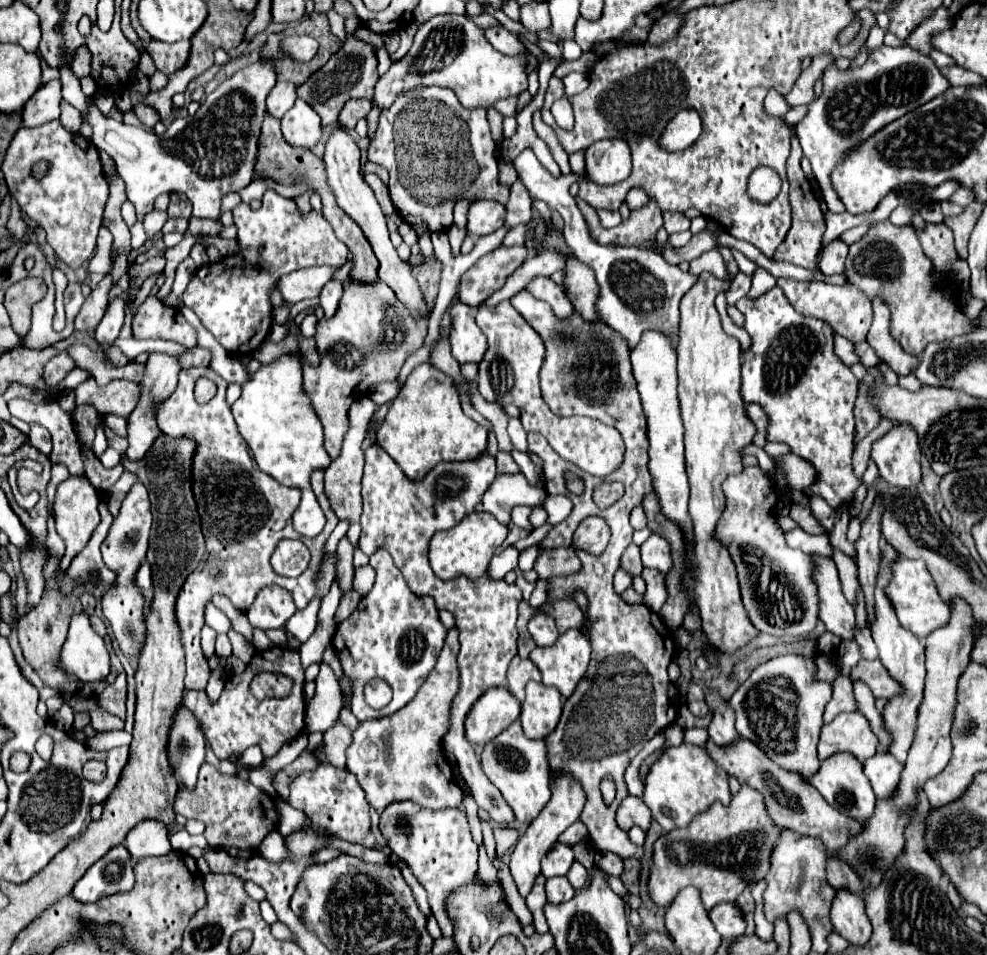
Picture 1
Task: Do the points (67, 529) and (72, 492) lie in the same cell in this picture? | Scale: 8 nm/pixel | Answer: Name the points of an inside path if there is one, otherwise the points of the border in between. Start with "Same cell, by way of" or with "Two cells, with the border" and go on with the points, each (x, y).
Same cell, by way of (62, 508)

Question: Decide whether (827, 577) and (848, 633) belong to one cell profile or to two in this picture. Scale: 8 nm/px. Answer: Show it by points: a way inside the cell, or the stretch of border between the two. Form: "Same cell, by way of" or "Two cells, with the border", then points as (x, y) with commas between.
Same cell, by way of (841, 630)

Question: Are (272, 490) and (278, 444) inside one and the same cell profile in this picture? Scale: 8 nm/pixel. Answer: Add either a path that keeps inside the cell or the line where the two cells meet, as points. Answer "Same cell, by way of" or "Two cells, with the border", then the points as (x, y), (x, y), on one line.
Two cells, with the border (250, 450), (253, 462), (256, 462), (260, 471), (265, 471), (266, 475), (273, 477), (280, 485), (299, 489), (300, 495)

